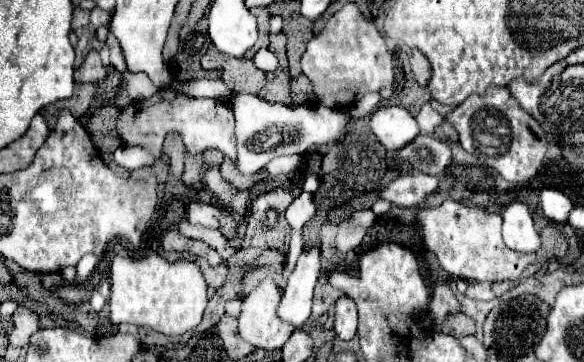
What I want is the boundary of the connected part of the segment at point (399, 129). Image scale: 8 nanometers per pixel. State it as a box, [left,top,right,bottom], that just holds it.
[370,107,418,151]

